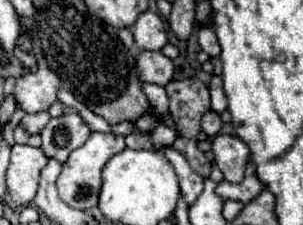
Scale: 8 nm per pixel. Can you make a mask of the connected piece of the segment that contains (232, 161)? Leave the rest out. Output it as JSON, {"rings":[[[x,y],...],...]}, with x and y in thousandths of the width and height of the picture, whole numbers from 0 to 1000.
{"rings":[[[713,604],[700,631],[706,729],[733,756],[739,791],[766,818],[799,809],[812,729],[825,720],[825,658],[772,604]]]}

